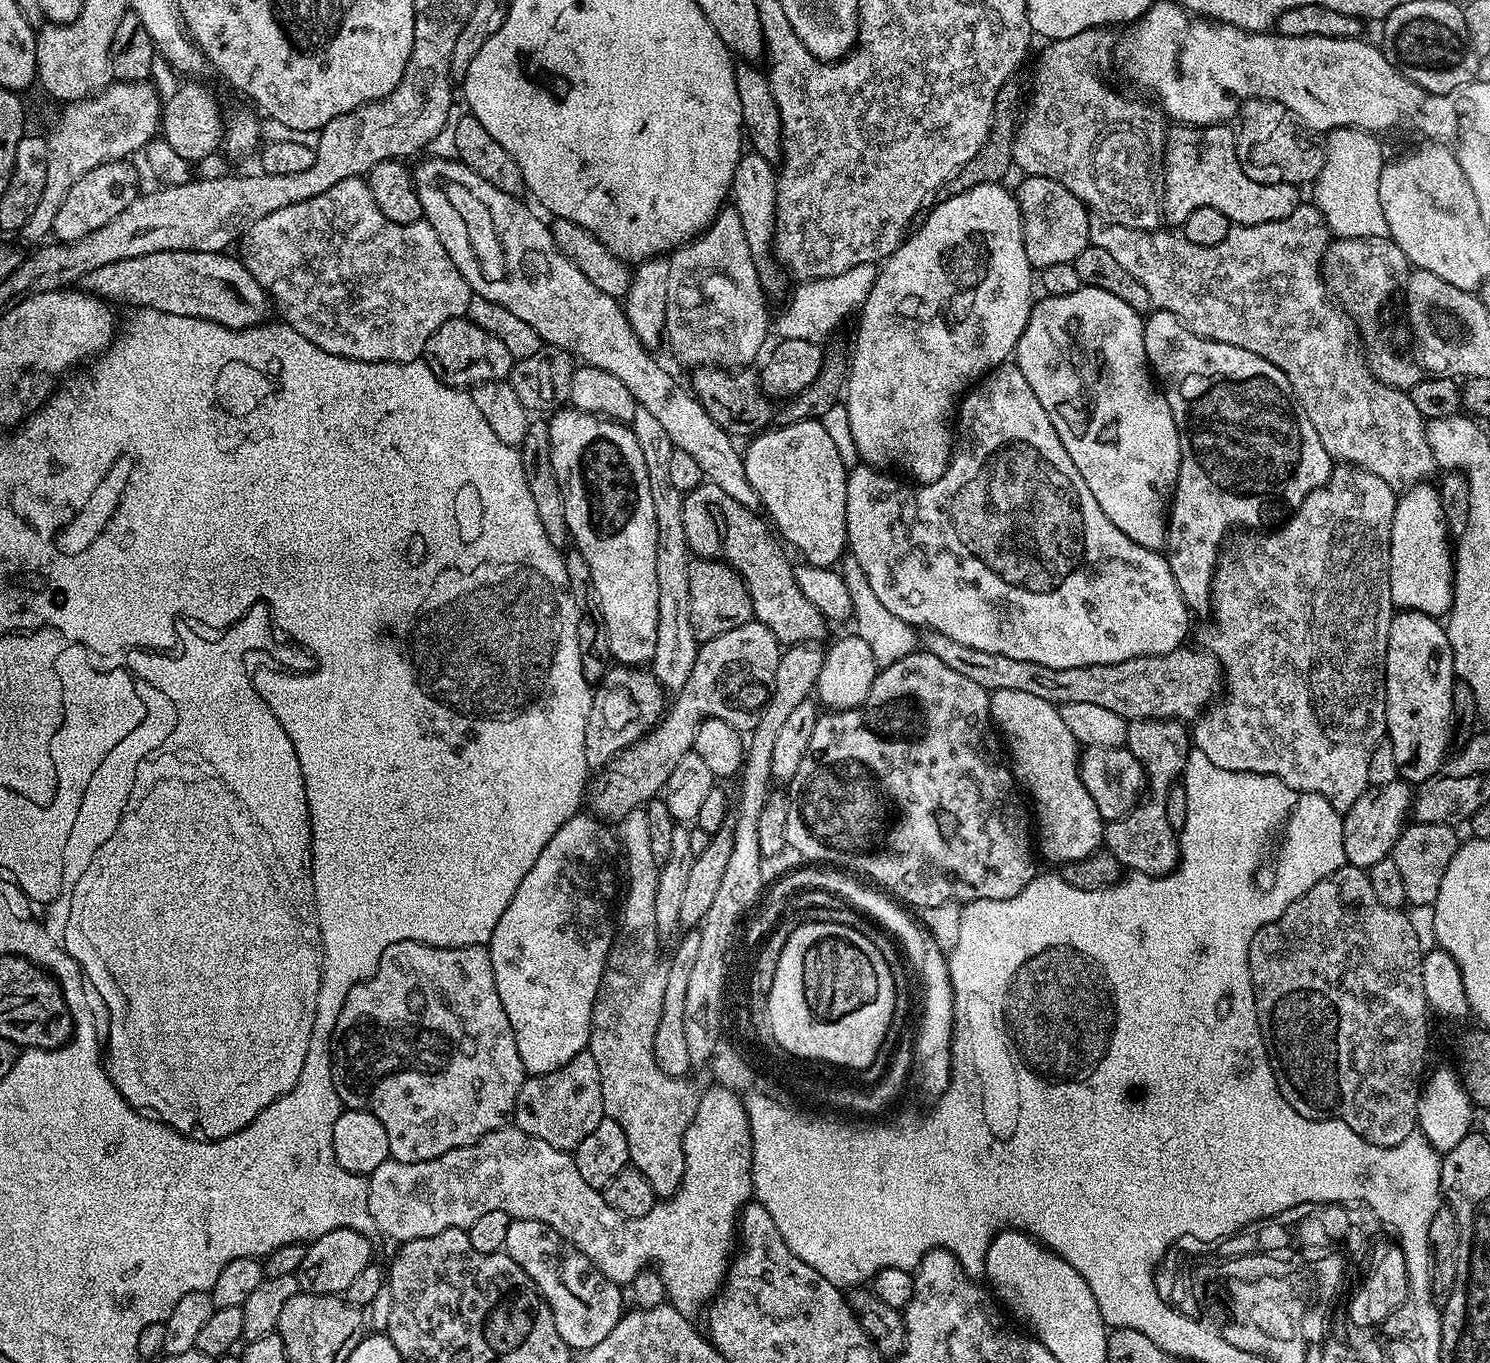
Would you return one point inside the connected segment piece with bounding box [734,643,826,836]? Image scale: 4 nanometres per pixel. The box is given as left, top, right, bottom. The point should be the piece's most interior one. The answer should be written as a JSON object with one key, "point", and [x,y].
{"point":[799,667]}

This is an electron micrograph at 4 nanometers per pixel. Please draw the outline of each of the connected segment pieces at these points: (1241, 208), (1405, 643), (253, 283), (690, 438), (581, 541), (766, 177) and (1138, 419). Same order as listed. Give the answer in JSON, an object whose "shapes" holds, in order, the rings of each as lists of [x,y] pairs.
{"shapes":[[[[1227,123],[1205,124],[1203,126],[1176,126],[1168,133],[1168,145],[1164,147],[1164,220],[1167,223],[1182,226],[1194,210],[1202,206],[1214,206],[1214,210],[1222,210],[1226,218],[1237,224],[1261,224],[1274,222],[1294,214],[1294,210],[1302,203],[1295,184],[1273,184],[1261,182],[1255,176],[1244,172],[1242,157],[1236,153],[1236,133]]],[[[1400,610],[1390,622],[1390,638],[1386,650],[1386,738],[1394,746],[1394,762],[1398,762],[1399,779],[1412,786],[1439,773],[1445,763],[1444,751],[1450,748],[1450,733],[1454,728],[1452,713],[1452,647],[1445,625],[1437,617],[1421,612]]],[[[155,252],[138,258],[122,258],[120,262],[110,262],[108,266],[98,266],[98,270],[90,270],[90,274],[85,276],[82,281],[82,288],[89,296],[98,296],[105,302],[121,300],[124,304],[136,304],[132,306],[139,306],[140,308],[156,308],[160,312],[182,314],[190,318],[202,318],[210,322],[218,322],[227,328],[254,328],[269,319],[268,308],[270,312],[270,301],[268,291],[254,278],[254,274],[250,274],[250,270],[246,270],[243,259],[237,258],[235,255],[233,255],[234,257],[228,255],[232,254],[225,254],[224,252]]],[[[429,159],[414,168],[418,202],[422,202],[424,219],[432,225],[434,234],[442,238],[446,254],[450,254],[454,266],[458,266],[462,278],[466,278],[473,293],[498,306],[506,306],[506,310],[522,318],[522,322],[534,326],[545,345],[561,348],[576,358],[581,356],[584,359],[581,361],[587,367],[614,374],[614,378],[618,378],[618,382],[622,382],[622,386],[626,386],[626,390],[634,394],[637,405],[643,405],[658,418],[672,439],[674,448],[690,454],[690,458],[698,462],[707,483],[726,490],[726,494],[730,494],[734,502],[742,502],[742,506],[753,510],[759,509],[760,495],[752,489],[746,478],[741,449],[736,449],[737,441],[727,428],[710,418],[708,411],[685,385],[684,389],[666,369],[660,368],[659,362],[652,357],[655,355],[644,347],[638,334],[630,326],[621,301],[610,294],[602,294],[602,290],[598,290],[598,286],[594,286],[594,282],[590,282],[590,278],[586,278],[586,274],[582,274],[582,270],[578,270],[578,266],[574,266],[570,258],[566,258],[566,254],[558,250],[551,227],[547,223],[543,224],[523,204],[523,199],[502,194],[498,186],[490,186],[490,182],[482,178],[482,174],[474,174],[474,170],[461,164],[459,159]]],[[[571,406],[561,407],[551,413],[548,420],[550,430],[550,462],[554,466],[554,474],[560,483],[562,498],[566,506],[566,526],[575,551],[586,558],[590,566],[590,574],[594,574],[594,590],[598,594],[598,602],[602,606],[602,618],[606,618],[606,638],[610,638],[610,654],[613,661],[620,666],[644,666],[654,658],[655,642],[658,637],[658,568],[655,558],[658,554],[658,518],[655,517],[653,495],[650,490],[650,477],[646,470],[646,459],[643,458],[642,447],[638,438],[627,423],[609,420],[599,414],[580,412]]],[[[751,150],[745,151],[740,157],[738,170],[732,183],[730,193],[731,203],[734,205],[736,212],[742,218],[742,230],[746,230],[746,243],[750,246],[750,254],[756,259],[760,270],[760,275],[765,281],[772,280],[776,276],[777,261],[774,259],[774,241],[776,238],[776,178],[778,172],[774,167],[773,161],[762,158],[762,154]]],[[[1081,286],[1074,294],[1061,296],[1041,295],[1032,305],[1032,313],[1026,322],[1026,330],[1022,330],[1022,338],[1018,338],[1018,346],[1014,353],[1014,363],[1026,374],[1026,382],[1030,382],[1030,390],[1040,396],[1046,414],[1050,414],[1050,422],[1054,422],[1054,430],[1058,430],[1058,438],[1062,438],[1062,446],[1066,446],[1066,454],[1074,458],[1074,466],[1078,466],[1078,474],[1086,478],[1090,486],[1090,494],[1098,498],[1098,506],[1102,506],[1102,514],[1122,530],[1128,538],[1138,542],[1138,546],[1155,548],[1165,547],[1168,539],[1168,513],[1172,503],[1172,494],[1176,491],[1176,479],[1180,473],[1180,439],[1174,422],[1174,414],[1170,414],[1170,406],[1166,402],[1163,391],[1154,379],[1154,373],[1148,367],[1146,342],[1144,341],[1145,317],[1141,313],[1130,310],[1122,298],[1114,298],[1114,294],[1106,294],[1106,290]]]]}

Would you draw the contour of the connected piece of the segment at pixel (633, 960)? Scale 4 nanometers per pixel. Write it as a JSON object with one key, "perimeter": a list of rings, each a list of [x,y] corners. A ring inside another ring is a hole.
{"perimeter":[[[647,807],[635,808],[618,822],[618,844],[622,849],[622,860],[624,856],[624,864],[628,867],[628,893],[624,896],[624,905],[618,908],[618,927],[614,932],[612,949],[608,951],[608,961],[592,1007],[587,1051],[591,1052],[594,1062],[598,1062],[604,1115],[622,1126],[631,1167],[646,1174],[657,1197],[667,1198],[682,1182],[684,1135],[698,1110],[702,1092],[691,1084],[691,1079],[662,1074],[654,1062],[654,1034],[658,1031],[658,1018],[662,1018],[662,998],[666,994],[668,965],[665,953],[664,956],[660,953],[662,939],[655,928],[654,898],[661,865],[654,858],[654,850],[650,850],[647,817]]]}

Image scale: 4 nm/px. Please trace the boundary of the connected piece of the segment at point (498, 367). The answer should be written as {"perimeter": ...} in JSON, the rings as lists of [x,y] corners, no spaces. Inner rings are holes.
{"perimeter":[[[464,316],[442,322],[442,326],[430,334],[424,347],[424,356],[436,375],[453,386],[475,386],[491,380],[507,381],[514,363],[513,356],[506,346],[502,346],[502,342],[498,342],[498,338],[494,338],[494,334]]]}

